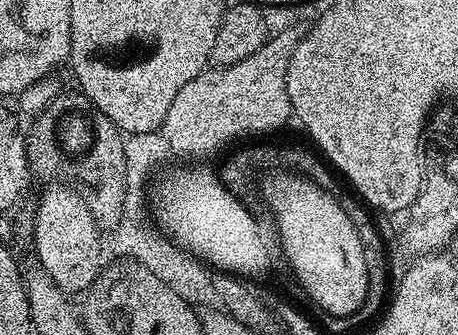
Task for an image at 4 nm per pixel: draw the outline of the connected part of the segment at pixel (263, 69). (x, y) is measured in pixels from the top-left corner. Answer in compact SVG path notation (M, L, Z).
M282 36L277 42L269 45L267 42L254 52L254 56L246 56L246 60L238 60L238 64L205 68L190 84L186 84L174 96L174 104L170 104L170 112L166 112L166 120L162 132L169 140L169 151L180 158L193 160L208 160L215 150L223 148L227 142L240 138L243 134L260 134L263 130L276 130L287 118L293 117L290 96L286 82L282 82L280 74L284 70L286 54L294 56L294 47L288 46L290 38Z

